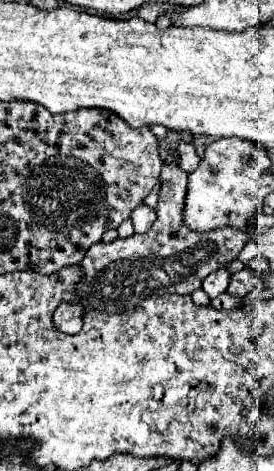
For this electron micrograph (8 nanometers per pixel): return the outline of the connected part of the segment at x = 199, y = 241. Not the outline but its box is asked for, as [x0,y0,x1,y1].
[78,164,250,314]

